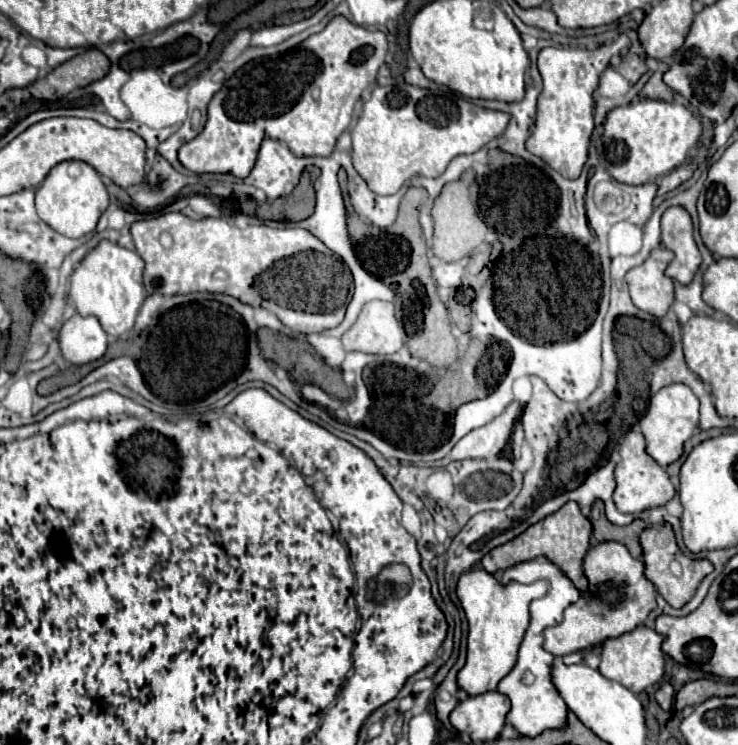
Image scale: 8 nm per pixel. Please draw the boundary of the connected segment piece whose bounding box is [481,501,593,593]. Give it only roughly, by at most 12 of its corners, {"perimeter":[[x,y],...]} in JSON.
{"perimeter":[[569,501],[481,559],[487,573],[547,557],[587,593],[591,523]]}

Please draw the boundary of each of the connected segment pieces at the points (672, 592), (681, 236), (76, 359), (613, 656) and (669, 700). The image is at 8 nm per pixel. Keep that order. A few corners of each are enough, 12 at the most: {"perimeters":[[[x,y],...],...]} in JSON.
{"perimeters":[[[669,523],[641,533],[645,577],[683,607],[713,571],[689,559]],[[683,207],[661,217],[661,241],[675,253],[665,273],[689,283],[701,265]],[[73,315],[57,331],[73,365],[95,361],[107,349],[97,317]],[[663,635],[605,639],[599,673],[633,693],[659,683]],[[663,683],[655,693],[659,707],[669,711],[673,707],[675,691]]]}

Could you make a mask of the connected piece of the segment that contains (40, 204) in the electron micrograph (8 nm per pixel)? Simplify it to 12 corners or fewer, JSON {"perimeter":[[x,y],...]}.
{"perimeter":[[57,163],[35,191],[37,215],[65,237],[95,231],[109,205],[101,175]]}

